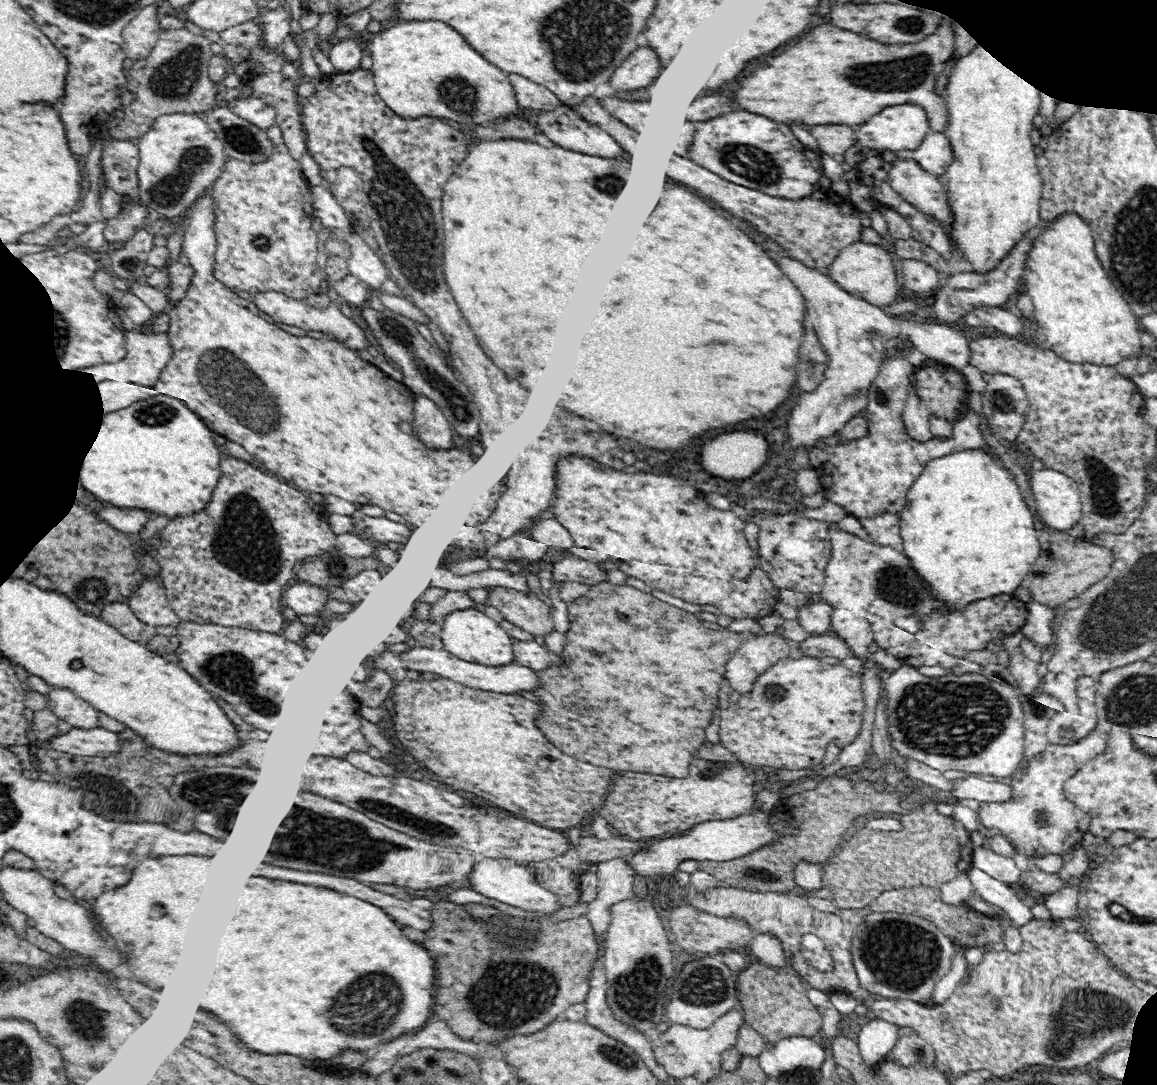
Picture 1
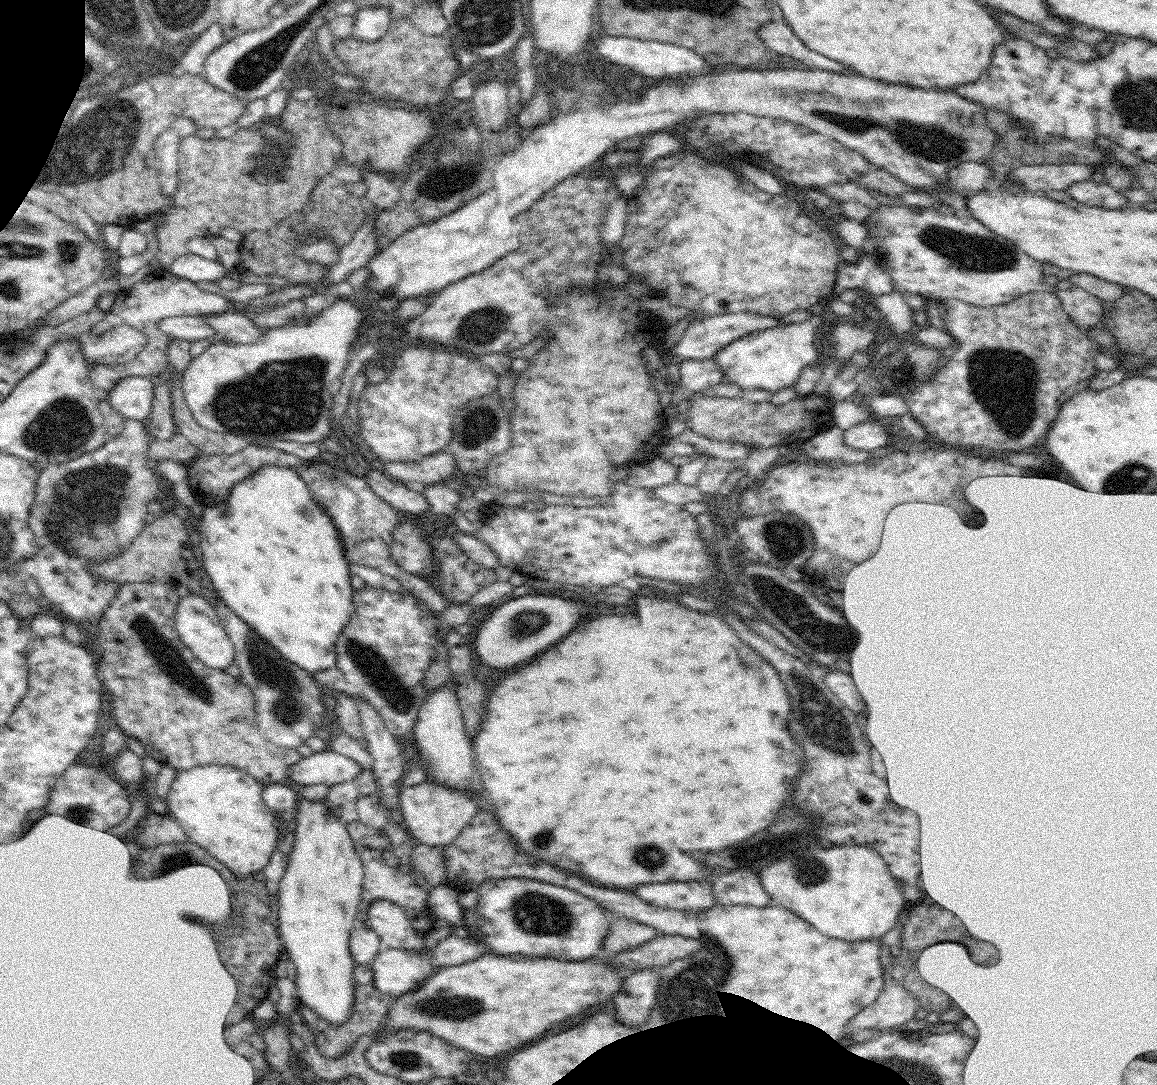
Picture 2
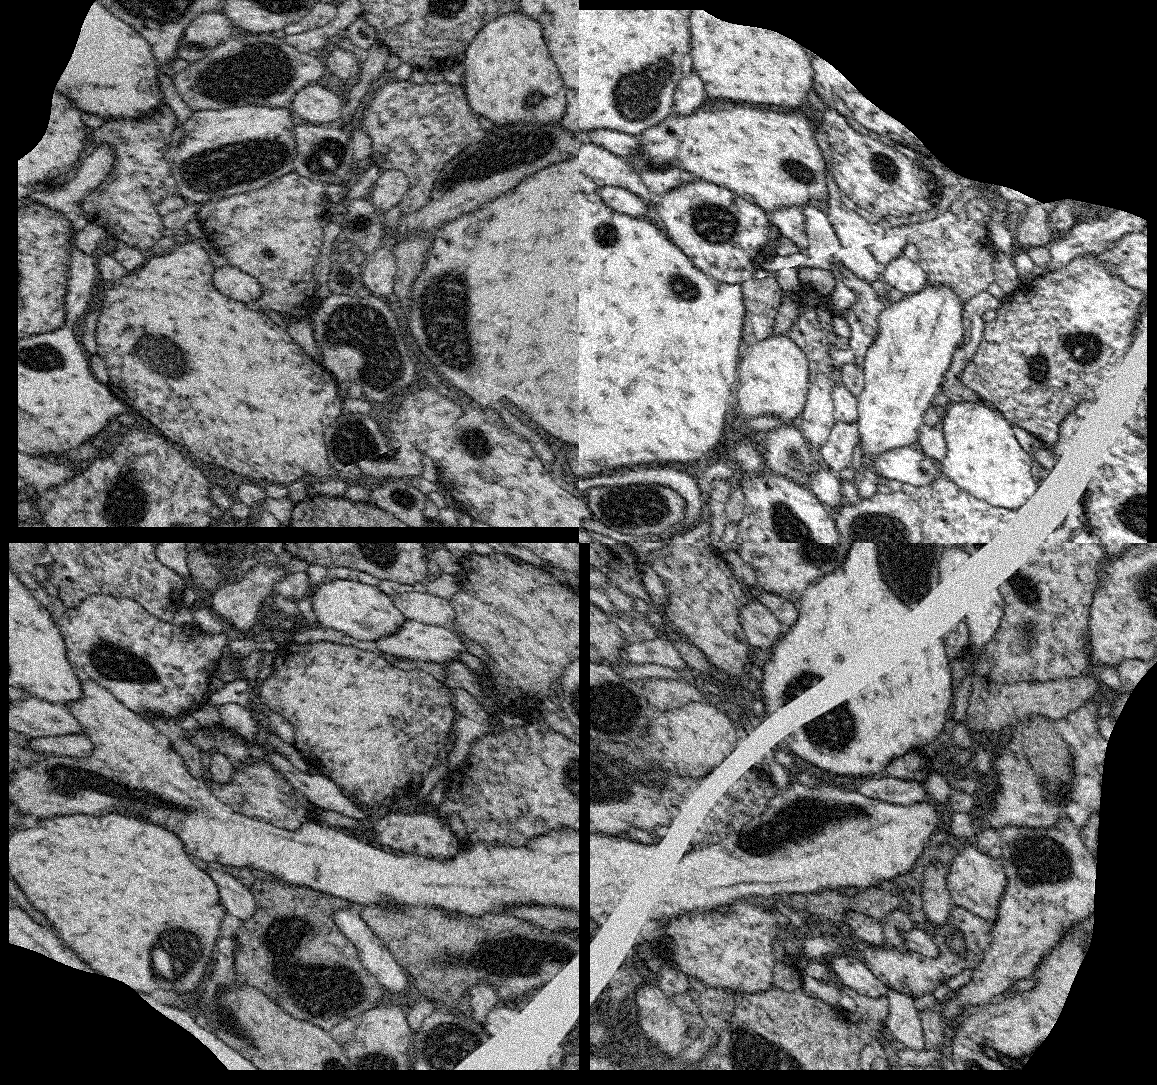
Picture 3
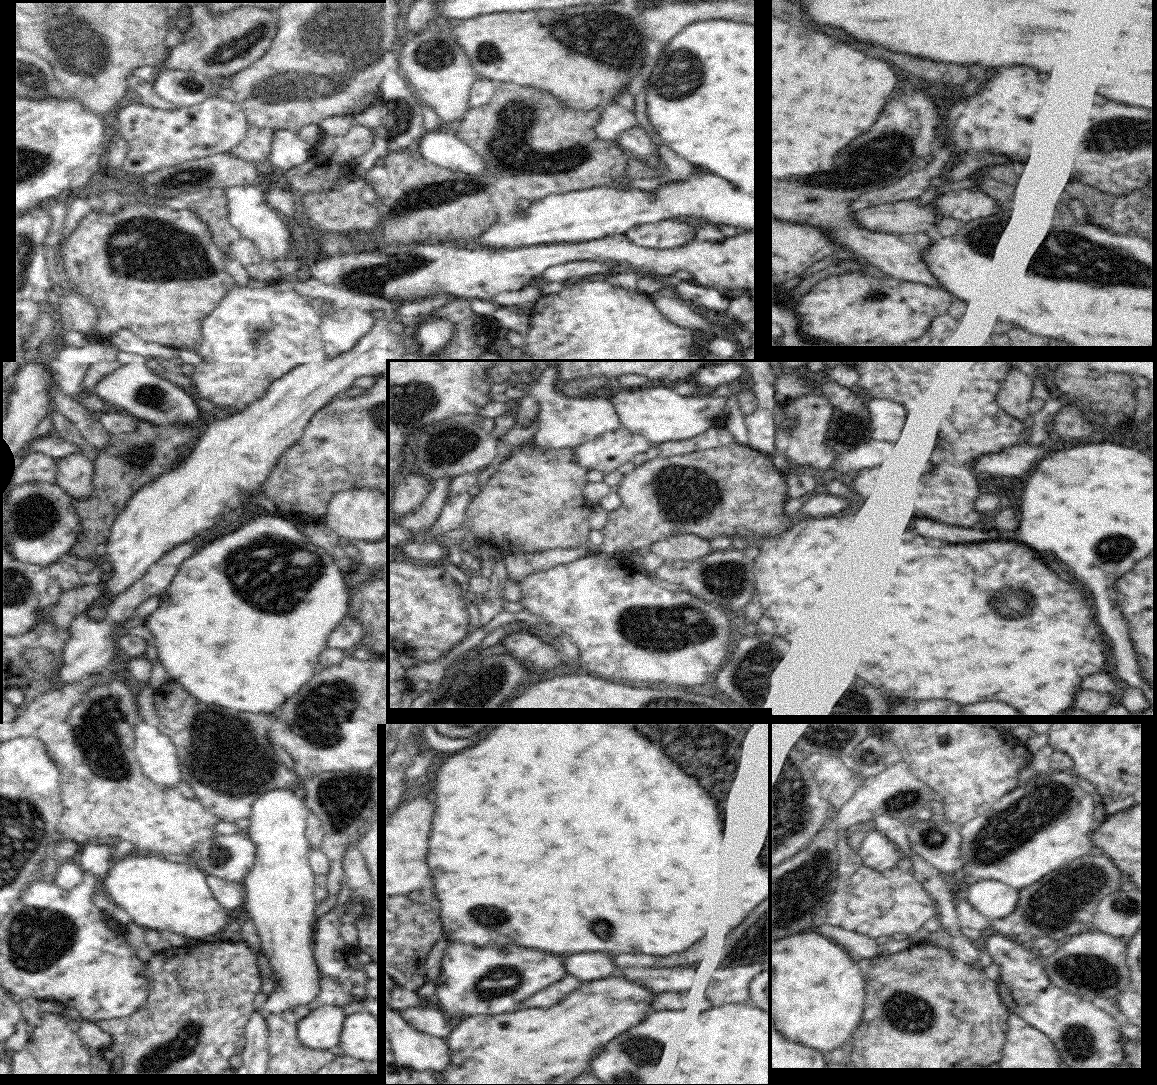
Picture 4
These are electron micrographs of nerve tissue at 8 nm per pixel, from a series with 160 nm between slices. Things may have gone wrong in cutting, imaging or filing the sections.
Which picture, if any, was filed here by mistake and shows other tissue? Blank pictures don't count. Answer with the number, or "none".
none

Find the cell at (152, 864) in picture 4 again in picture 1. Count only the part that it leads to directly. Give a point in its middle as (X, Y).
(1077, 313)

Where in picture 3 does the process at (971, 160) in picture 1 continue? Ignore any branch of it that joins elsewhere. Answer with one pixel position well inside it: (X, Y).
(903, 370)

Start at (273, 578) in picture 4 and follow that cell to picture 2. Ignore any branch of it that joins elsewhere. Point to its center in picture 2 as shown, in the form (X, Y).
(277, 565)

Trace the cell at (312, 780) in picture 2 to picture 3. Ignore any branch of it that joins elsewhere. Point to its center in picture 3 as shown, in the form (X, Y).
(904, 464)

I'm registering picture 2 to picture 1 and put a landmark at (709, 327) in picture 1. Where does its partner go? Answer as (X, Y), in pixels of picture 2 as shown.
(571, 733)

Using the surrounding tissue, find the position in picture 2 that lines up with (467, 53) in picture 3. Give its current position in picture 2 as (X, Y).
(901, 903)

